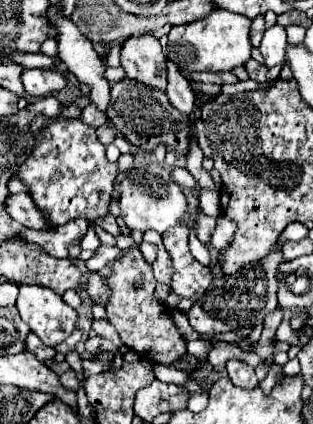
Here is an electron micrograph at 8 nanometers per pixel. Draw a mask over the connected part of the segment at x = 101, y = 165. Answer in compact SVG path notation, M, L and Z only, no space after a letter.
M37 115L31 123L31 133L35 137L35 149L19 167L17 177L29 187L29 195L33 197L37 209L45 215L45 219L51 225L63 225L71 219L87 219L89 223L95 223L99 217L105 217L111 203L117 165L107 161L105 145L97 141L95 129L81 123L79 119L51 119L47 115Z

